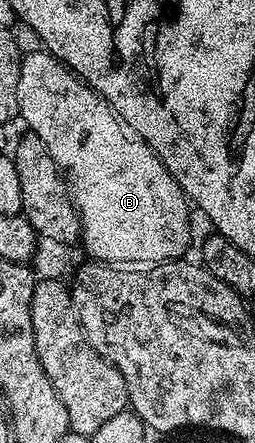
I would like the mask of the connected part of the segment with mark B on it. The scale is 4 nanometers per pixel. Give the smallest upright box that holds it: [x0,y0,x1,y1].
[19,50,191,266]

